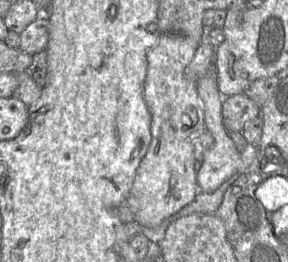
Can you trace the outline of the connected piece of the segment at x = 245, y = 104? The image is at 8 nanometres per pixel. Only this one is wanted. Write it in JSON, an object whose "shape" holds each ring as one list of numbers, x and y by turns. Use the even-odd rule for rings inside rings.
{"shape":[[245,93,223,99,222,119,226,130,242,132,245,124,261,114,261,108]]}

